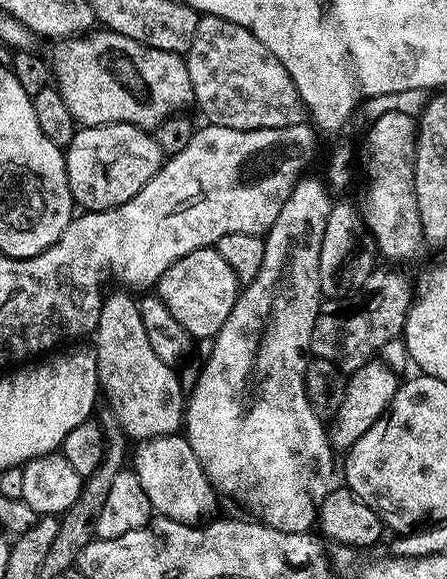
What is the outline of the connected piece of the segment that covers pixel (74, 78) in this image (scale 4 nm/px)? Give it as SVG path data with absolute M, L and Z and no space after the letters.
M91 30L56 44L49 56L49 72L76 125L132 124L155 130L162 120L192 103L187 61L178 52L150 48L110 30Z

